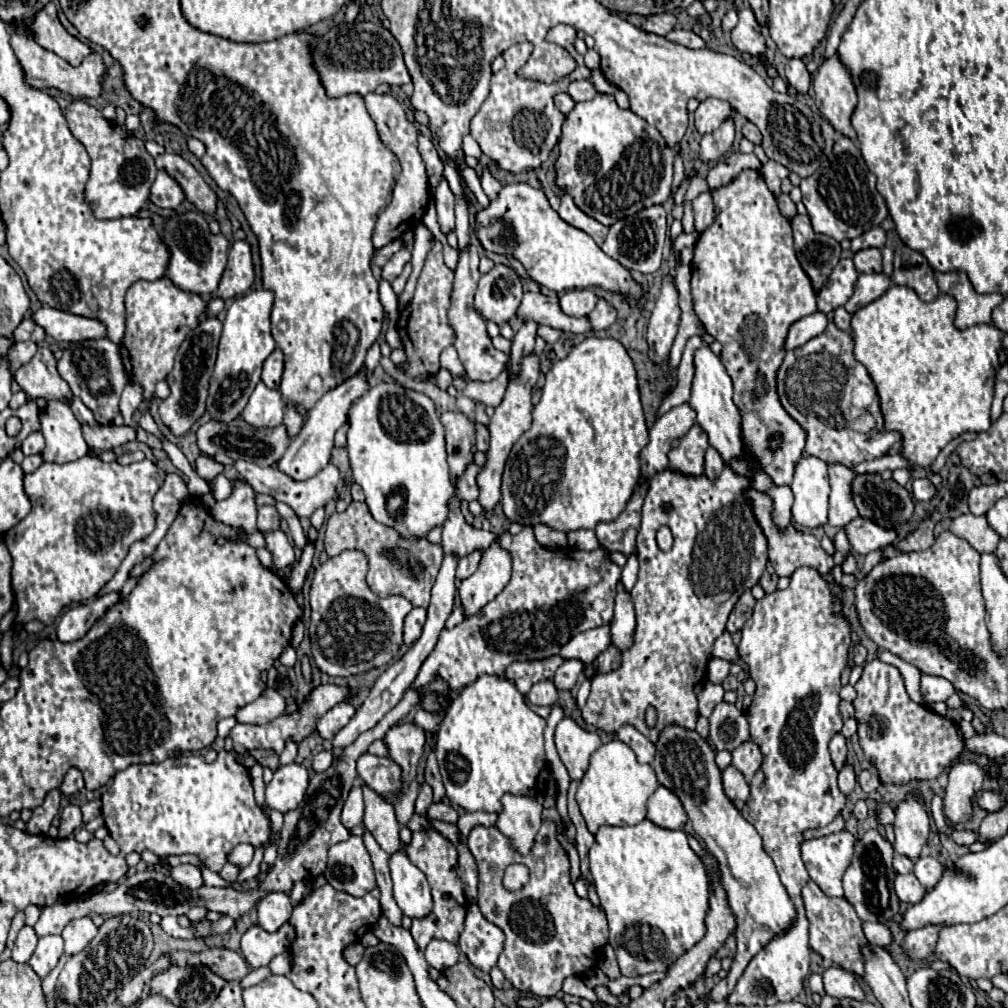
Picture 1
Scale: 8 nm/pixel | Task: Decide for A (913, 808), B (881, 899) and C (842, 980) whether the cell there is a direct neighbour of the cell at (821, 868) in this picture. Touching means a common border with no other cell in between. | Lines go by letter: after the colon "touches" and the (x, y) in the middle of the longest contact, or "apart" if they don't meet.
A: apart
B: touches (847, 868)
C: apart

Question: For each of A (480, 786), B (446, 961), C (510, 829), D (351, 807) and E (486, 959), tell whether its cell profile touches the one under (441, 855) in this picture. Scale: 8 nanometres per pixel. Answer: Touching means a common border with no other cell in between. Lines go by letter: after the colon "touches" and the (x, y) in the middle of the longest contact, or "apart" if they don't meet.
A: apart
B: touches (440, 939)
C: apart
D: apart
E: touches (463, 924)

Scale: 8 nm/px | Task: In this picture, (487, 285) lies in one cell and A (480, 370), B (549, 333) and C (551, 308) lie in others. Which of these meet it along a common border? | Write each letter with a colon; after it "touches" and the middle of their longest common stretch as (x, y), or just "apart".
A: touches (473, 304)
B: apart
C: touches (519, 304)

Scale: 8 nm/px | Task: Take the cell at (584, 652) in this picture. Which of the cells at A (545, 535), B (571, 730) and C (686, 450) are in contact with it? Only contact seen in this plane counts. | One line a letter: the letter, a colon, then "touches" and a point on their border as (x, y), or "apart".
A: apart
B: apart
C: apart

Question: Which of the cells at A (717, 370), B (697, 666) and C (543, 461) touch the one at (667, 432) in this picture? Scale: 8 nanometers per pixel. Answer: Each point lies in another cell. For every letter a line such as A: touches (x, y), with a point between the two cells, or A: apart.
A: touches (693, 410)
B: touches (659, 471)
C: touches (640, 453)

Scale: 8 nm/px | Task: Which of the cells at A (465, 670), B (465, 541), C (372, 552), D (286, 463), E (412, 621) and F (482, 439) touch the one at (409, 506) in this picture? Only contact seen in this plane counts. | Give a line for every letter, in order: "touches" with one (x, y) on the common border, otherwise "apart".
A: apart
B: touches (448, 509)
C: touches (390, 525)
D: touches (351, 402)
E: apart
F: apart

